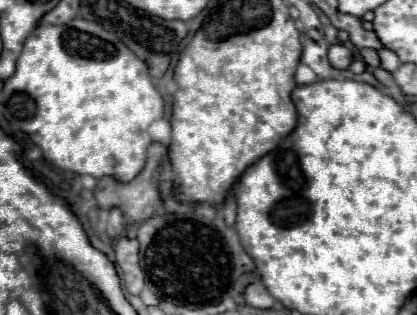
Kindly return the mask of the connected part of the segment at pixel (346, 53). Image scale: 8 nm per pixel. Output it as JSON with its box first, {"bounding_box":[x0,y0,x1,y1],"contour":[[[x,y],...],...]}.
{"bounding_box":[329,43,353,69],"contour":[[[337,43],[337,45],[329,47],[329,59],[335,69],[349,69],[349,65],[353,61],[353,53],[345,45]]]}

